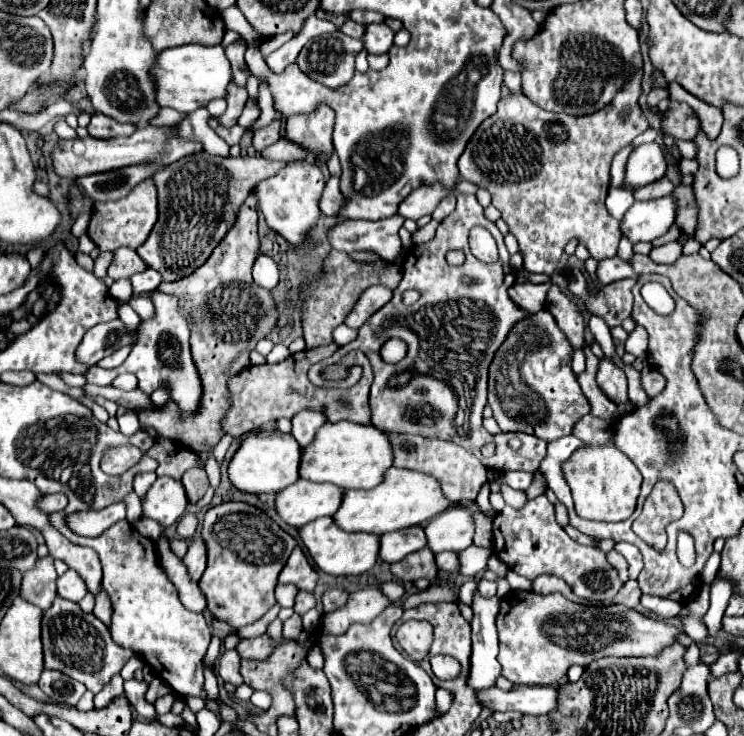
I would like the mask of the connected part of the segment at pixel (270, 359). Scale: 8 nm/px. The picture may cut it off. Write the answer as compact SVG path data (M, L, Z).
M277 344L272 351L266 356L267 363L279 363L289 357L290 352L288 348L283 344Z

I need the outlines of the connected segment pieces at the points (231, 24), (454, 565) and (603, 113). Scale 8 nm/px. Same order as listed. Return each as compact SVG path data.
M235 5L225 9L221 15L225 19L225 27L241 33L241 37L247 41L247 45L259 45L259 41L255 41L255 29L251 29L249 21L243 17L243 13Z
M443 551L443 553L437 553L435 559L437 559L437 565L439 565L441 571L451 573L451 575L459 573L459 553L455 553L455 551Z
M643 71L635 73L635 77L627 81L623 89L615 95L611 105L587 117L549 113L531 103L525 95L509 95L499 101L497 113L485 119L467 143L467 149L457 161L459 175L475 183L477 187L485 187L491 193L491 203L501 211L501 219L509 225L509 231L513 235L517 234L515 237L521 247L523 267L527 271L553 275L563 255L563 245L567 245L573 237L579 237L591 257L595 257L597 261L617 255L617 245L621 239L619 221L609 217L605 209L605 195L609 189L609 167L615 153L627 147L637 135L641 135L649 127L639 107L641 75Z

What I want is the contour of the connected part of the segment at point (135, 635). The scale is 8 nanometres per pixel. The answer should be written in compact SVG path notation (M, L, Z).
M51 517L51 525L59 529L71 543L93 547L99 553L103 563L105 591L113 603L109 625L113 641L141 655L179 695L199 695L205 699L201 659L207 651L211 631L201 613L185 609L185 605L179 601L175 585L167 577L163 565L159 565L155 543L139 535L127 521L117 521L99 537L87 537L87 541L81 541L81 535L67 527L65 517Z

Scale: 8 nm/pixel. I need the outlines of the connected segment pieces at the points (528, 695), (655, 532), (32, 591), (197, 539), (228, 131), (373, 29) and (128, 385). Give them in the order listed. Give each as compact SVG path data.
M517 685L511 691L497 687L479 691L479 701L493 711L519 711L523 715L547 715L557 707L557 687Z
M657 481L647 495L641 515L633 523L633 531L655 549L663 549L667 543L665 527L683 515L683 503L671 481Z
M43 557L37 561L35 569L27 571L21 581L21 599L27 603L47 611L57 597L55 591L55 567L53 567L53 557Z
M201 535L193 537L183 563L189 567L191 577L195 581L199 581L201 575L203 575L203 571L205 571L205 565L207 565L207 547L205 547L205 541L203 541Z
M209 119L211 127L215 129L215 133L219 133L219 136L229 145L233 146L239 144L243 134L245 133L245 127L241 125L233 125L233 127L223 127L217 119Z
M385 23L367 25L363 43L369 49L369 53L389 53L389 49L393 47L393 37L395 37L395 31Z
M121 373L121 375L113 381L113 387L123 389L123 391L131 391L131 389L137 389L137 379L135 379L135 375Z

